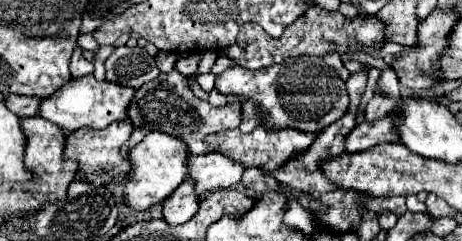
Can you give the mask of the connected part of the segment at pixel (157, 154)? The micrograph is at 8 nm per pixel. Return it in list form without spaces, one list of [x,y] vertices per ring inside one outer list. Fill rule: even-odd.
[[[161,131],[147,133],[145,139],[137,147],[131,149],[129,159],[131,159],[133,169],[131,169],[129,183],[125,183],[123,197],[137,211],[149,209],[151,205],[167,199],[171,195],[171,191],[177,189],[177,185],[181,181],[185,181],[187,175],[189,175],[187,145],[179,137],[173,137],[173,135],[167,135],[167,133],[161,133]]]

